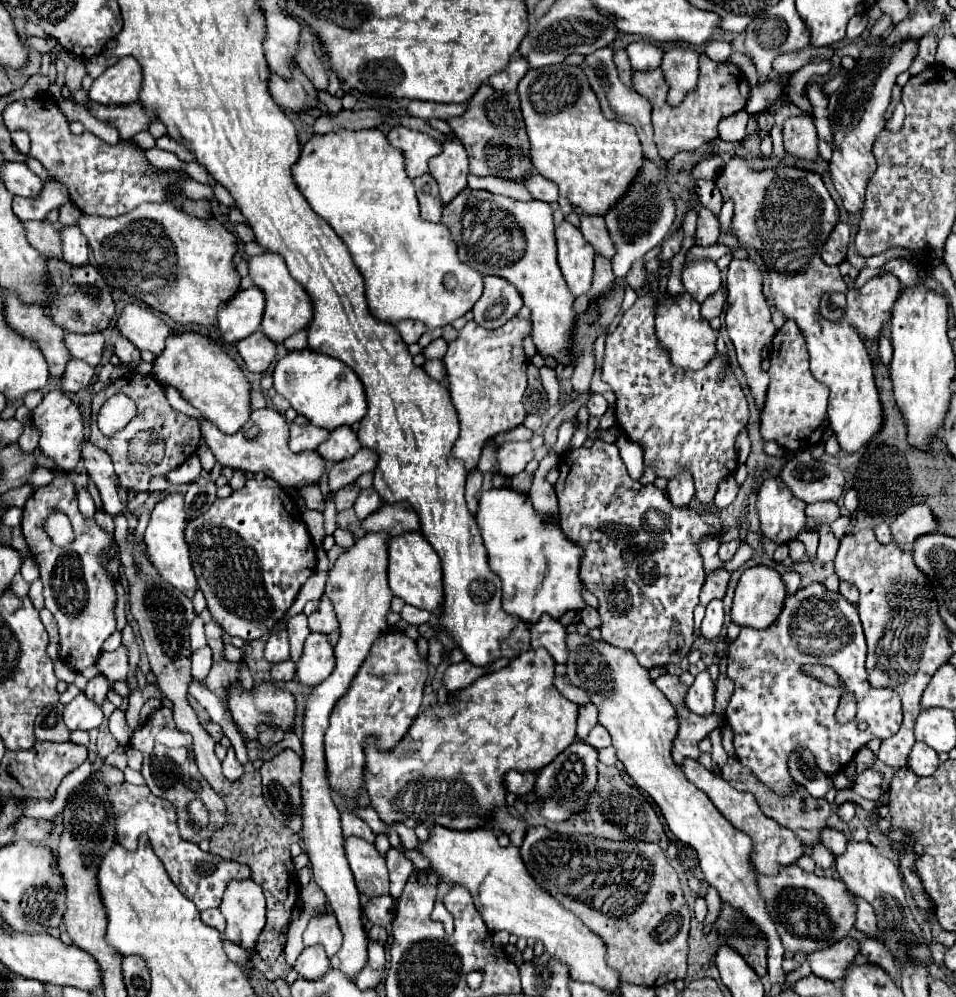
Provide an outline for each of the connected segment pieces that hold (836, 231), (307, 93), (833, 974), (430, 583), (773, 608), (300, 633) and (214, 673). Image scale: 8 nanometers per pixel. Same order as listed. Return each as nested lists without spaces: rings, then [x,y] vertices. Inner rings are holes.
[[[837,221],[829,239],[825,241],[825,247],[821,251],[821,259],[827,265],[839,265],[841,261],[845,261],[847,249],[849,249],[849,225],[843,221]]]
[[[295,65],[293,67],[293,79],[285,81],[279,75],[271,75],[269,81],[269,89],[273,99],[285,107],[291,109],[295,113],[317,107],[317,89],[313,87],[313,83],[309,83],[309,79],[301,73],[301,69]]]
[[[845,937],[843,941],[827,949],[819,949],[807,957],[795,955],[795,961],[799,963],[809,961],[815,975],[829,981],[841,981],[845,979],[845,971],[851,967],[857,955],[859,955],[859,941],[853,937]]]
[[[405,533],[391,537],[389,541],[389,587],[393,595],[401,597],[405,603],[435,611],[443,603],[443,575],[441,563],[435,549],[423,539],[421,533]]]
[[[765,565],[749,567],[749,569],[743,571],[743,575],[739,579],[739,585],[735,589],[731,619],[739,627],[765,629],[779,617],[779,613],[783,609],[783,603],[785,603],[785,597],[787,597],[787,589],[785,589],[785,583],[783,583],[781,573],[777,569],[765,567]]]
[[[299,613],[299,615],[291,617],[287,623],[287,631],[289,631],[289,645],[291,645],[291,661],[297,661],[297,659],[301,659],[303,643],[307,639],[307,635],[311,633],[307,627],[307,615]]]
[[[227,659],[213,663],[209,675],[205,677],[205,685],[223,701],[227,699],[227,687],[229,683],[239,679],[239,663],[231,663]]]

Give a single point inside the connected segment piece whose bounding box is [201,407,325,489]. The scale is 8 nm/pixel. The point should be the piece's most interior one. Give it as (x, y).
(270, 453)

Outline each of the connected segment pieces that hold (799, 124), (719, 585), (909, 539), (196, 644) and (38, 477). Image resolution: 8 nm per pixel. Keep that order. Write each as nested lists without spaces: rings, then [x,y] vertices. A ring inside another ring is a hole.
[[[791,117],[783,123],[783,141],[785,149],[805,161],[817,161],[819,159],[819,147],[817,147],[817,133],[813,119],[807,117]]]
[[[719,569],[713,575],[707,577],[703,591],[701,591],[701,605],[707,607],[711,599],[723,599],[725,591],[727,591],[727,583],[729,583],[731,573],[727,569]]]
[[[913,505],[905,513],[901,513],[891,523],[891,533],[895,543],[913,545],[921,535],[929,535],[937,531],[937,519],[925,505]]]
[[[195,617],[195,627],[191,627],[191,649],[205,647],[205,631],[203,631],[203,619]]]
[[[37,467],[37,471],[33,471],[33,477],[31,477],[31,485],[33,489],[39,489],[43,485],[49,485],[53,481],[54,469],[57,470],[57,467]]]

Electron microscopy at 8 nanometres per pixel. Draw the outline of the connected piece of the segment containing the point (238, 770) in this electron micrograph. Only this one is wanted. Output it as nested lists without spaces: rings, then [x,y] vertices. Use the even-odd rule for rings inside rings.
[[[233,747],[227,749],[227,757],[223,759],[223,775],[225,775],[229,781],[237,781],[237,779],[243,775],[243,765],[237,761]]]

